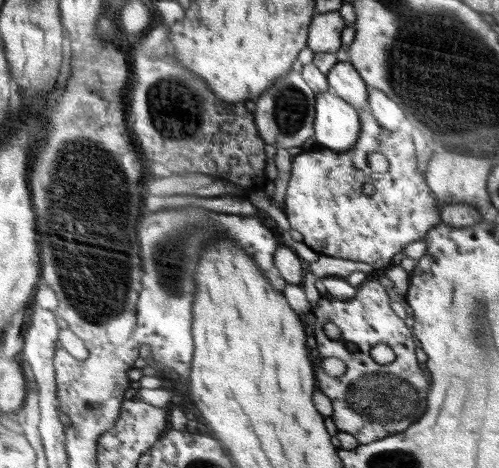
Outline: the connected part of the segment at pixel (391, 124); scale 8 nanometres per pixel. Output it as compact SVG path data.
M367 87L368 89L368 106L372 111L373 117L378 121L378 124L388 132L394 132L407 128L406 120L404 120L404 112L402 108L398 108L382 89Z

